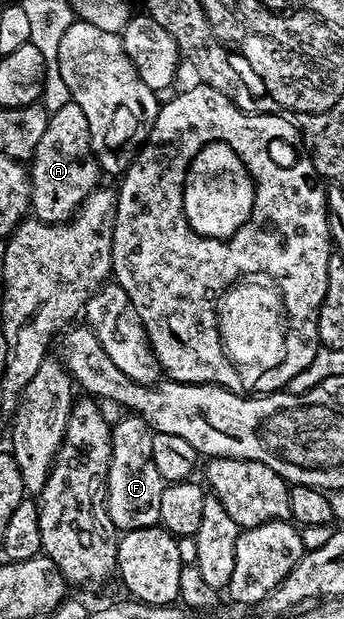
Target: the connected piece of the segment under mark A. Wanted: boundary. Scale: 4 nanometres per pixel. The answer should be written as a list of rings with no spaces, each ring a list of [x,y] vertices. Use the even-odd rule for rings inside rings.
[[[72,100],[49,113],[42,143],[34,151],[30,162],[30,184],[32,186],[31,212],[37,221],[59,223],[76,214],[76,208],[101,184],[102,170],[92,152],[90,123],[82,115],[82,107]]]

